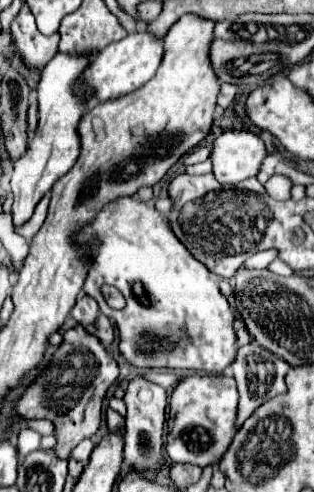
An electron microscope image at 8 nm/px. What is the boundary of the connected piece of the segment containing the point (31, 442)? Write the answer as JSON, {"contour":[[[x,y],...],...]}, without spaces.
{"contour":[[[21,429],[17,435],[17,447],[19,447],[19,457],[25,459],[31,451],[35,451],[41,445],[41,435],[33,429]]]}

